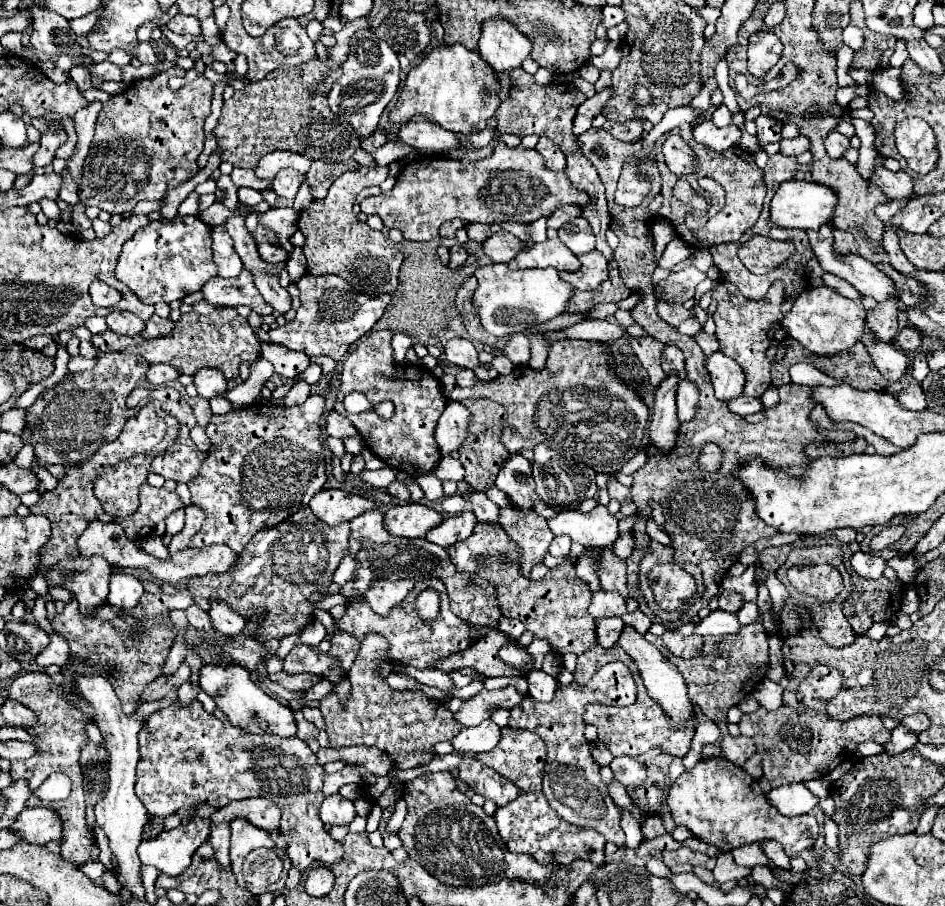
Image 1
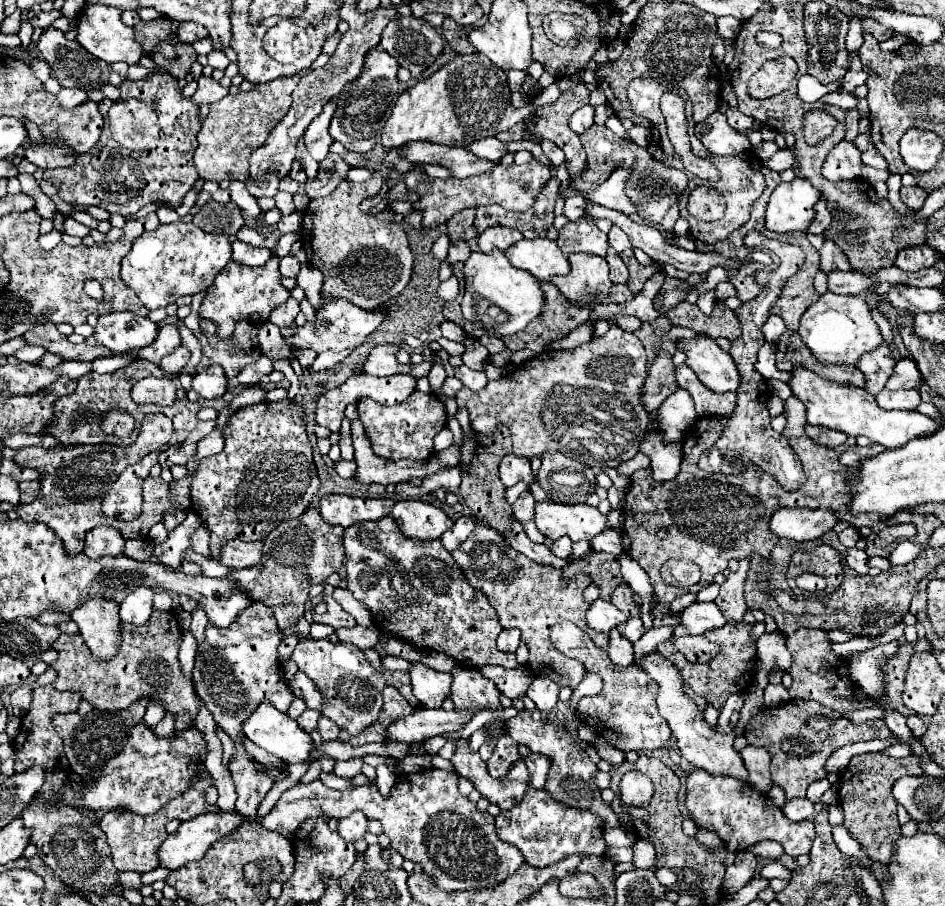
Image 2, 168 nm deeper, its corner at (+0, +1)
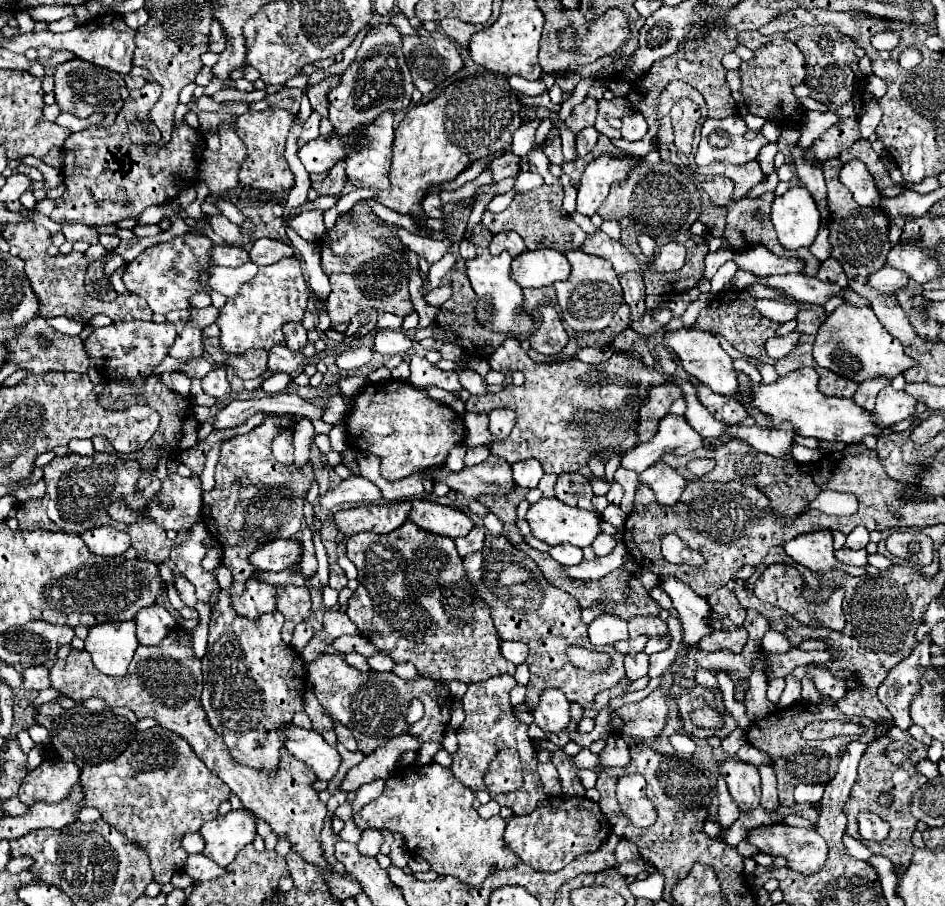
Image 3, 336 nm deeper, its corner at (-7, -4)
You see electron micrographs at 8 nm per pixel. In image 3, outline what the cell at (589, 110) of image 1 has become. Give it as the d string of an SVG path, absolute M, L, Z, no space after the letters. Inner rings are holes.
M583 128L577 134L577 142L575 142L575 154L577 154L577 158L583 158L583 156L591 154L591 150L597 144L597 138L599 138L599 132L595 128Z

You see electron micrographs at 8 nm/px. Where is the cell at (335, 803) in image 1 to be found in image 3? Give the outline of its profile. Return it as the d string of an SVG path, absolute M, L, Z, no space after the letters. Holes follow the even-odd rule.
M365 830L361 836L361 842L357 844L359 852L365 856L377 856L383 846L383 834L379 830Z

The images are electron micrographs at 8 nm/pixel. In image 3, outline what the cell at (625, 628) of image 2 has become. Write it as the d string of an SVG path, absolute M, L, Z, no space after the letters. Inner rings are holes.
M639 636L639 638L635 638L635 640L625 640L625 642L617 642L615 644L615 650L619 652L619 654L629 654L629 656L635 656L635 654L639 654L643 648L645 648L645 642L647 642L649 638L647 636Z

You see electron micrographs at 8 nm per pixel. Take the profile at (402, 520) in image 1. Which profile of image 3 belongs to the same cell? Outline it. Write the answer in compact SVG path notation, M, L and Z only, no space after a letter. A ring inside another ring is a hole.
M421 498L413 500L409 520L419 524L419 528L423 530L429 530L441 536L451 536L451 538L467 536L475 526L475 522L465 512L455 510L453 506L443 506Z

